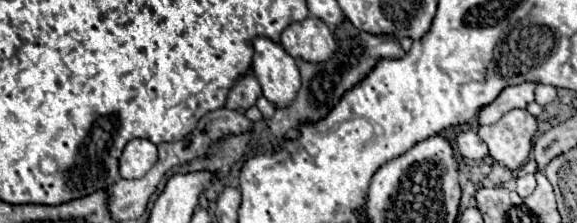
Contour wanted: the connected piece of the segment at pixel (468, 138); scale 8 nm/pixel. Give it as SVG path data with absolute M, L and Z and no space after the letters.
M465 131L457 135L457 151L461 153L461 157L473 161L483 161L489 155L489 149L475 131Z

